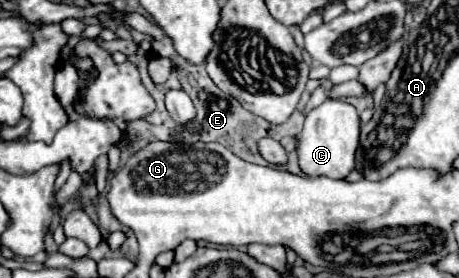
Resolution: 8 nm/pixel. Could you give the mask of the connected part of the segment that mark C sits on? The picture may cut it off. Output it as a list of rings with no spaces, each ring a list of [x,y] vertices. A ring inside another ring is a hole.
[[[325,100],[321,106],[313,108],[307,118],[303,132],[299,134],[299,166],[303,174],[327,176],[327,178],[347,178],[355,168],[355,152],[359,146],[359,114],[349,102]]]

